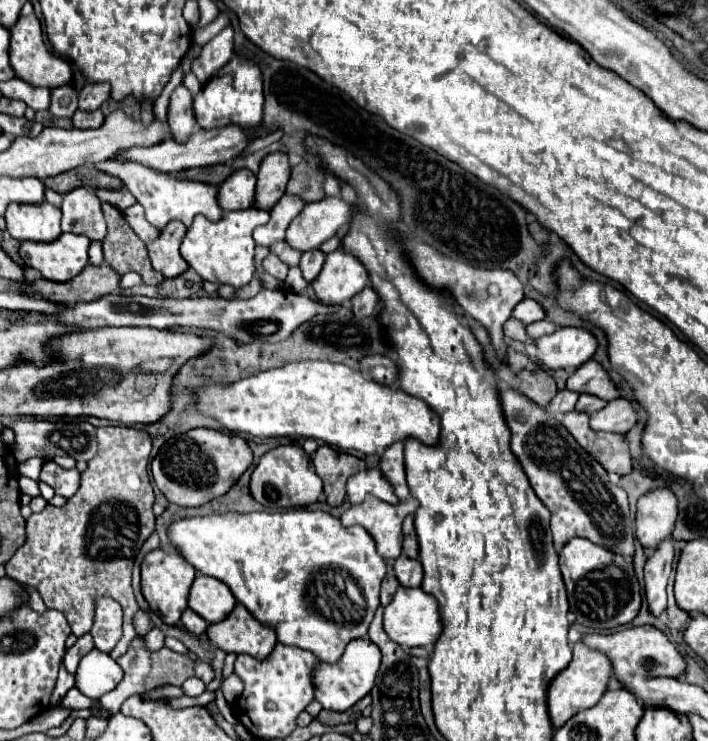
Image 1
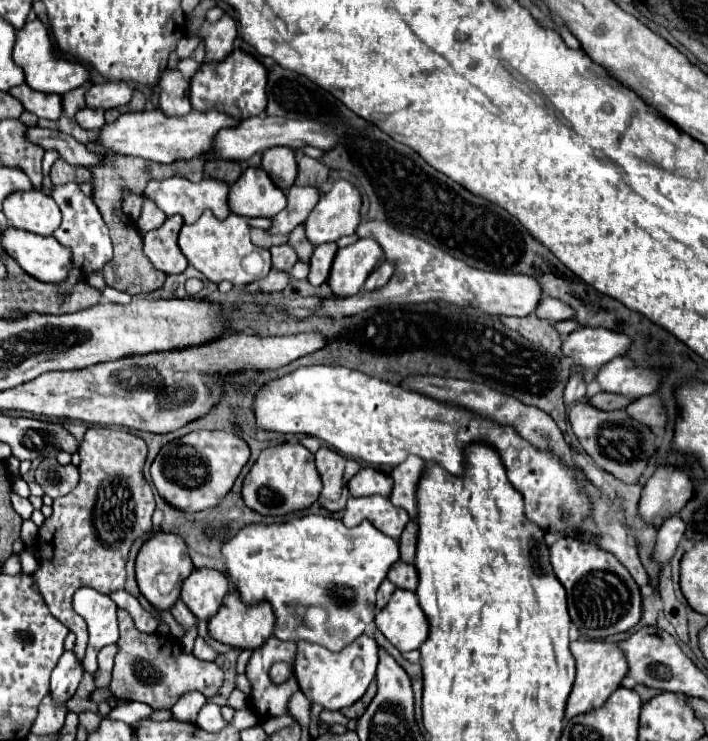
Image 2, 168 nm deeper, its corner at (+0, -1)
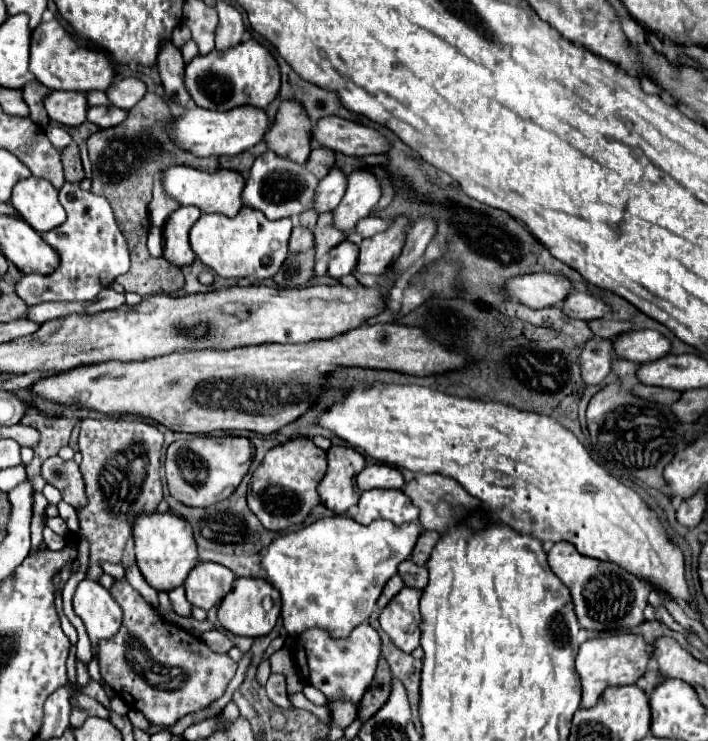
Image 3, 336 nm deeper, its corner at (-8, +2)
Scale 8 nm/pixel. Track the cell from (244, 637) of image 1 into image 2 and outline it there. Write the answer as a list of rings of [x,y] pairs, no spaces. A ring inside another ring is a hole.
[[[229,591],[227,593],[227,597],[223,601],[223,607],[209,621],[211,621],[209,623],[211,625],[211,631],[209,633],[211,633],[213,639],[217,639],[219,643],[225,643],[229,647],[249,649],[249,651],[259,649],[267,641],[267,637],[273,635],[273,627],[275,627],[275,615],[271,611],[271,605],[267,605],[267,603],[245,605],[235,591]]]

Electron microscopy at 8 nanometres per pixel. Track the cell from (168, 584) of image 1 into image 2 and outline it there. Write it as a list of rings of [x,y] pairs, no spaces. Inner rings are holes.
[[[159,531],[155,537],[151,537],[141,547],[141,551],[137,555],[135,573],[137,573],[139,589],[141,589],[143,597],[153,607],[157,607],[161,611],[169,611],[171,605],[179,599],[181,585],[191,575],[191,571],[193,571],[193,563],[191,563],[191,557],[187,553],[187,545],[185,545],[185,541],[181,541],[181,537],[177,537],[173,533]]]

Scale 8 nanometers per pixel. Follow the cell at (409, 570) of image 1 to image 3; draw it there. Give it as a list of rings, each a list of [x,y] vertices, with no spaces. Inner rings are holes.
[[[405,560],[403,564],[399,564],[399,576],[403,578],[405,586],[419,588],[419,590],[423,590],[427,586],[427,568],[417,566],[411,560]]]

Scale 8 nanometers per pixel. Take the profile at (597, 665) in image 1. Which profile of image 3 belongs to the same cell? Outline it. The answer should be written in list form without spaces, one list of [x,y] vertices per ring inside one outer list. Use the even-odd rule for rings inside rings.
[[[619,634],[619,636],[595,636],[579,646],[577,654],[577,674],[583,686],[581,706],[591,708],[597,704],[597,698],[609,686],[635,684],[647,670],[649,652],[647,642],[641,634]]]

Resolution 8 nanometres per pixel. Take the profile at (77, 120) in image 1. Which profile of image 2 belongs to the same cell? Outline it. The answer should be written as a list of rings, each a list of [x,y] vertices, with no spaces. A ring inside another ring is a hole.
[[[81,109],[81,111],[75,115],[75,119],[77,119],[77,123],[79,123],[83,129],[95,131],[95,129],[99,129],[99,127],[105,123],[103,113],[105,113],[103,109]]]

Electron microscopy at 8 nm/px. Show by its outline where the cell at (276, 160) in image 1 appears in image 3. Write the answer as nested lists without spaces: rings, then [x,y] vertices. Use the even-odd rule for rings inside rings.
[[[283,100],[273,126],[265,134],[265,144],[277,156],[305,164],[311,152],[311,120],[295,100]]]

